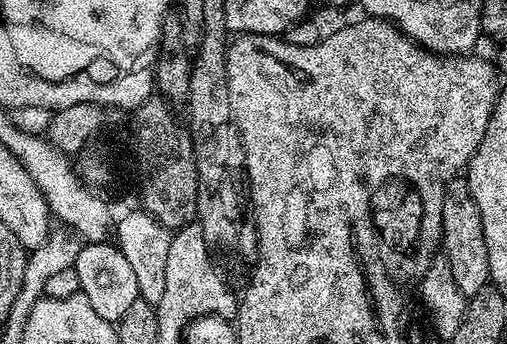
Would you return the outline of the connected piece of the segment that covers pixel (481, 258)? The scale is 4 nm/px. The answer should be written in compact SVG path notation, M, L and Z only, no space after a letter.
M454 178L444 186L440 247L442 256L450 265L451 276L454 277L461 293L471 297L478 293L478 289L489 286L490 257L486 253L486 237L482 233L482 213L478 213L478 205L474 205L467 178Z

